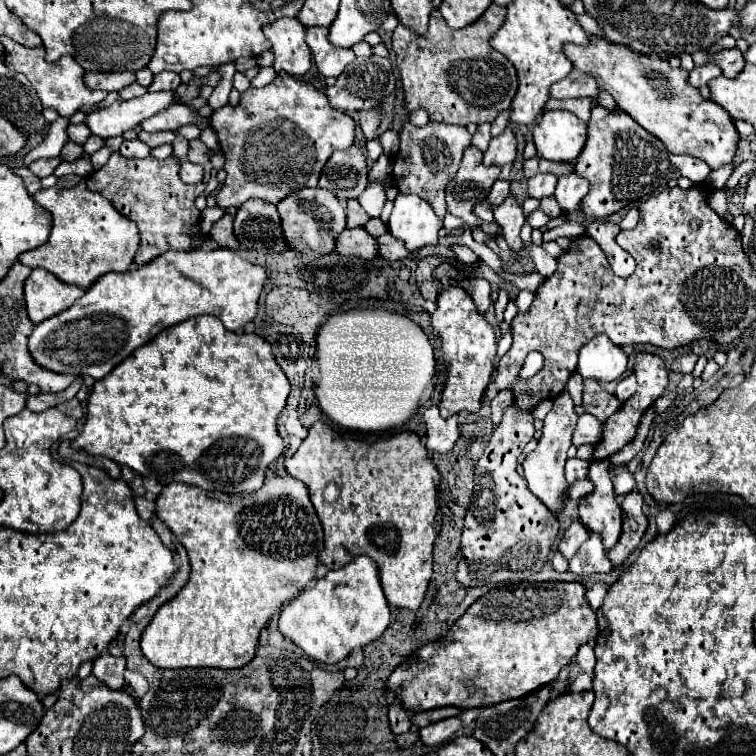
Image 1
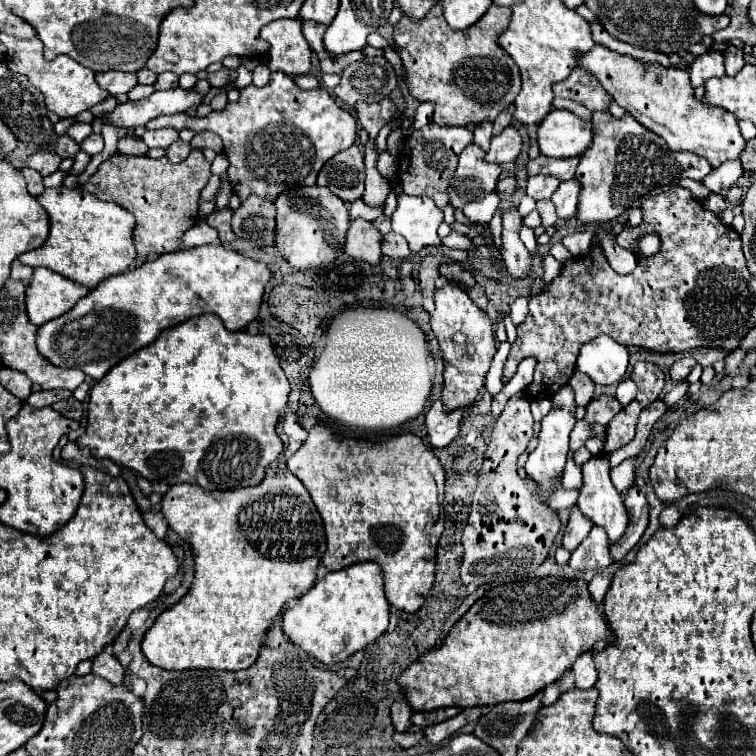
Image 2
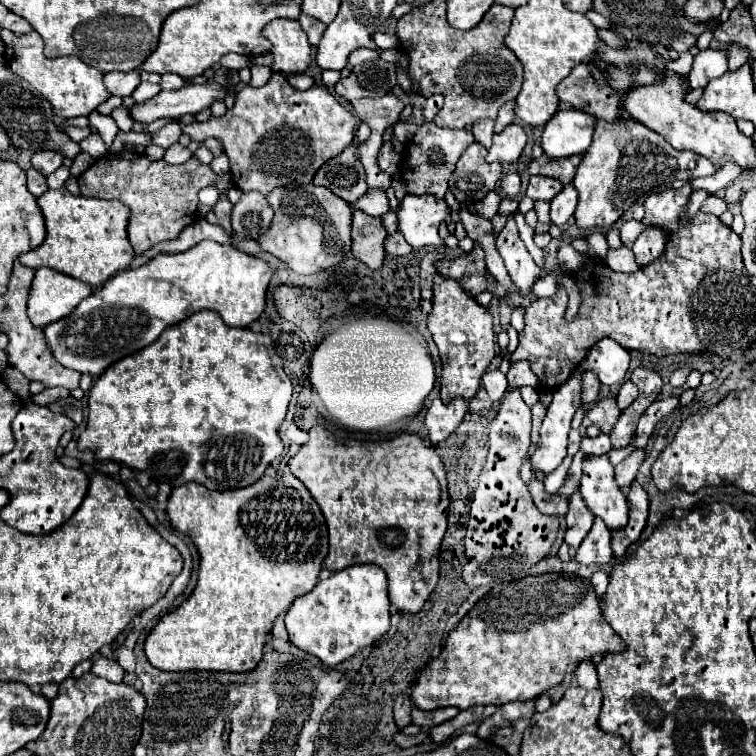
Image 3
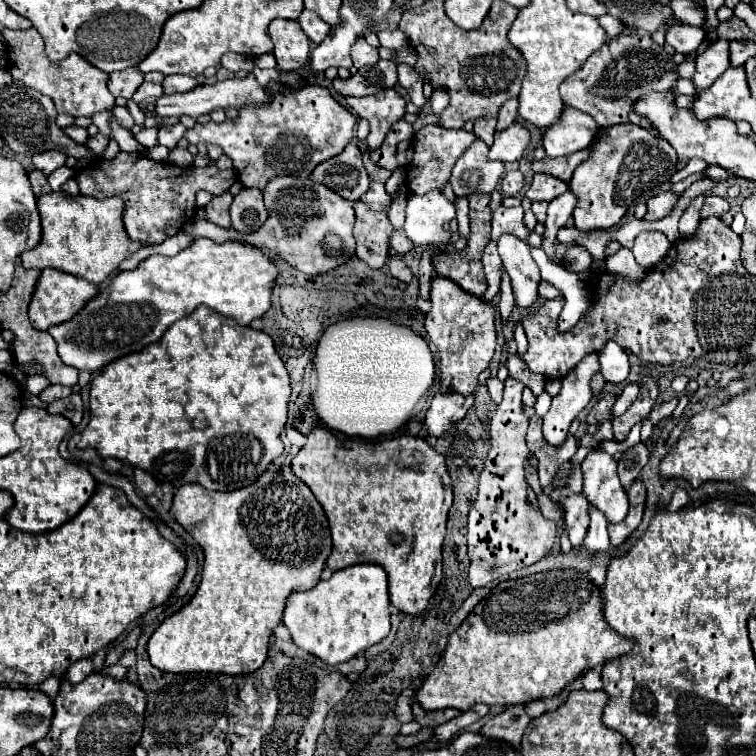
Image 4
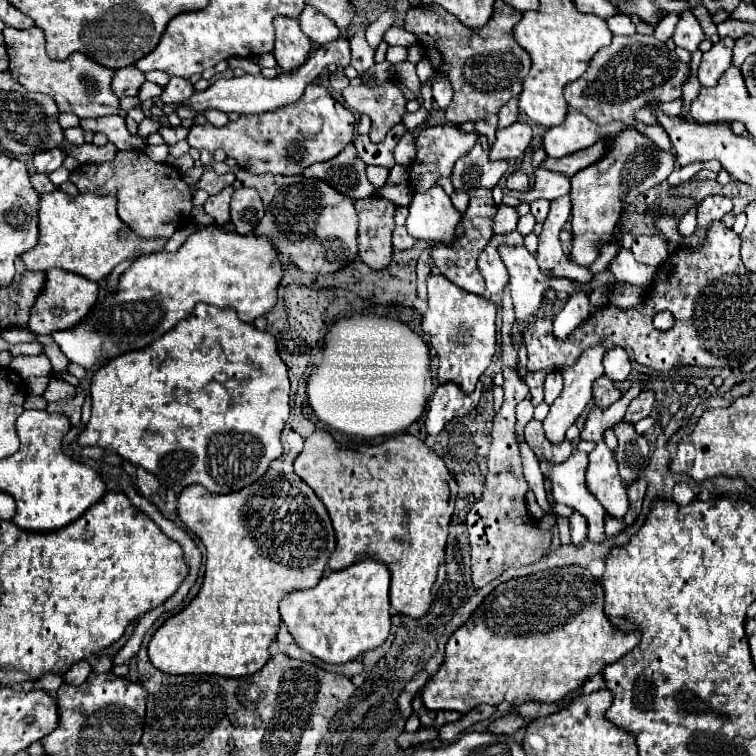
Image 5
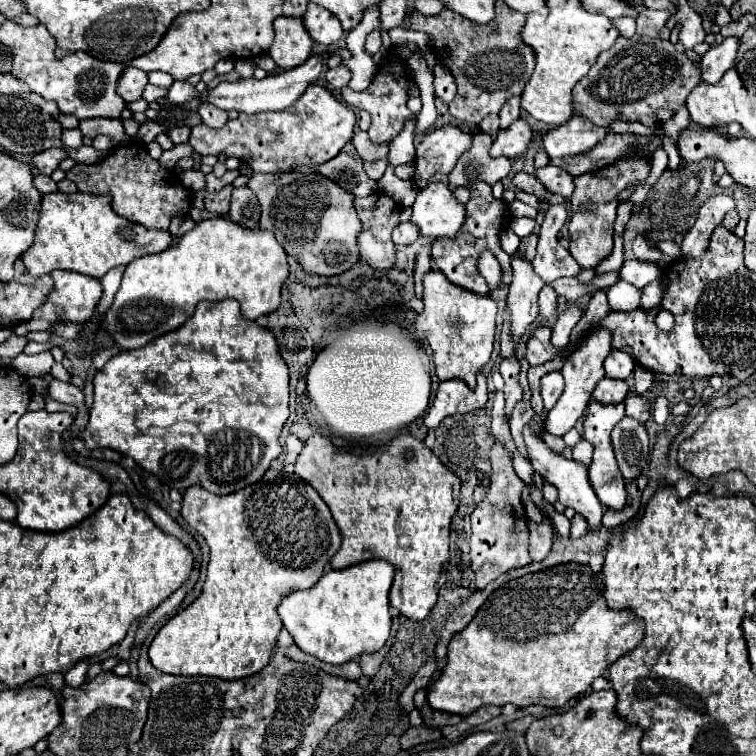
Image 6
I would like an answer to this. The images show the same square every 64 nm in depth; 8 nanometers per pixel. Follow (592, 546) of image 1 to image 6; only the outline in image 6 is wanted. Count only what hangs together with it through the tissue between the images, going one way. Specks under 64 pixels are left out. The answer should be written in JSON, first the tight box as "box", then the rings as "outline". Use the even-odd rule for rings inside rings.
{"box":[524,424,604,530],"outline":[[[530,424],[524,428],[524,440],[526,440],[528,452],[530,452],[530,462],[532,462],[534,470],[538,470],[546,482],[556,486],[558,502],[568,506],[568,508],[574,508],[578,514],[582,514],[586,518],[590,530],[598,530],[600,524],[602,524],[604,508],[602,508],[600,500],[596,500],[596,494],[594,494],[594,490],[592,490],[590,482],[588,482],[588,468],[582,462],[574,460],[574,458],[564,458],[564,456],[556,454],[554,450],[550,450],[540,438],[536,438],[530,432]]]}

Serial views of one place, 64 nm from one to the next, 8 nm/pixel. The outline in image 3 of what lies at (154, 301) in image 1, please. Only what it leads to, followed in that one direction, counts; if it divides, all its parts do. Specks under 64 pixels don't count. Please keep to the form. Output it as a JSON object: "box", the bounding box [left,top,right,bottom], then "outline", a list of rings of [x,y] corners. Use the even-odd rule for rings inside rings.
{"box":[44,240,272,378],"outline":[[[204,240],[186,252],[158,254],[154,260],[142,264],[136,270],[118,272],[100,290],[94,290],[88,298],[84,298],[76,306],[76,310],[72,314],[68,314],[68,318],[62,318],[62,320],[46,326],[44,338],[48,340],[48,350],[62,366],[98,378],[108,366],[146,348],[162,334],[162,330],[186,320],[188,316],[192,316],[196,312],[214,310],[222,316],[226,326],[246,328],[264,310],[266,286],[268,286],[270,278],[272,278],[272,270],[264,260],[248,256],[248,254],[232,248],[230,244],[218,244],[218,242]]]}

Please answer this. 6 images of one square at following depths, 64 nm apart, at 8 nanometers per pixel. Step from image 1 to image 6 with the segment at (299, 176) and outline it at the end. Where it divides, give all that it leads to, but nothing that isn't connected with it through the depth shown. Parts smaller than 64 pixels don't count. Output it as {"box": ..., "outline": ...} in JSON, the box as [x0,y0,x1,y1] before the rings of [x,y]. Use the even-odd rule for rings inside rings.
{"box":[190,84,356,172],"outline":[[[310,84],[306,92],[288,110],[262,112],[254,116],[240,114],[236,120],[228,120],[222,128],[208,128],[198,124],[192,128],[190,146],[198,154],[226,154],[248,164],[254,172],[292,172],[304,164],[322,164],[332,160],[344,144],[354,136],[356,116],[340,104],[326,88]]]}

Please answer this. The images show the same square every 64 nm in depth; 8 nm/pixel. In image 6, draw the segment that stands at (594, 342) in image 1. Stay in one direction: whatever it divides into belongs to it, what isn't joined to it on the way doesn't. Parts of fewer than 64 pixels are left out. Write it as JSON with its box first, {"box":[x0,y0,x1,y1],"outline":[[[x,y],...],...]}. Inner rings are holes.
{"box":[604,350,636,380],"outline":[[[612,350],[604,360],[606,376],[616,380],[626,380],[634,372],[634,366],[636,366],[634,360],[624,350]]]}

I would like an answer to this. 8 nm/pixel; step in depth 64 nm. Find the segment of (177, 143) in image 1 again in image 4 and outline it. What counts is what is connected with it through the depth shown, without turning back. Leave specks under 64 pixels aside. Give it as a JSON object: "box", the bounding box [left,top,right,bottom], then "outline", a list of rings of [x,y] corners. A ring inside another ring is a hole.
{"box":[168,148,192,168],"outline":[[[174,148],[168,154],[168,162],[176,164],[180,168],[188,168],[192,164],[192,154],[188,150],[184,150],[184,148]]]}

